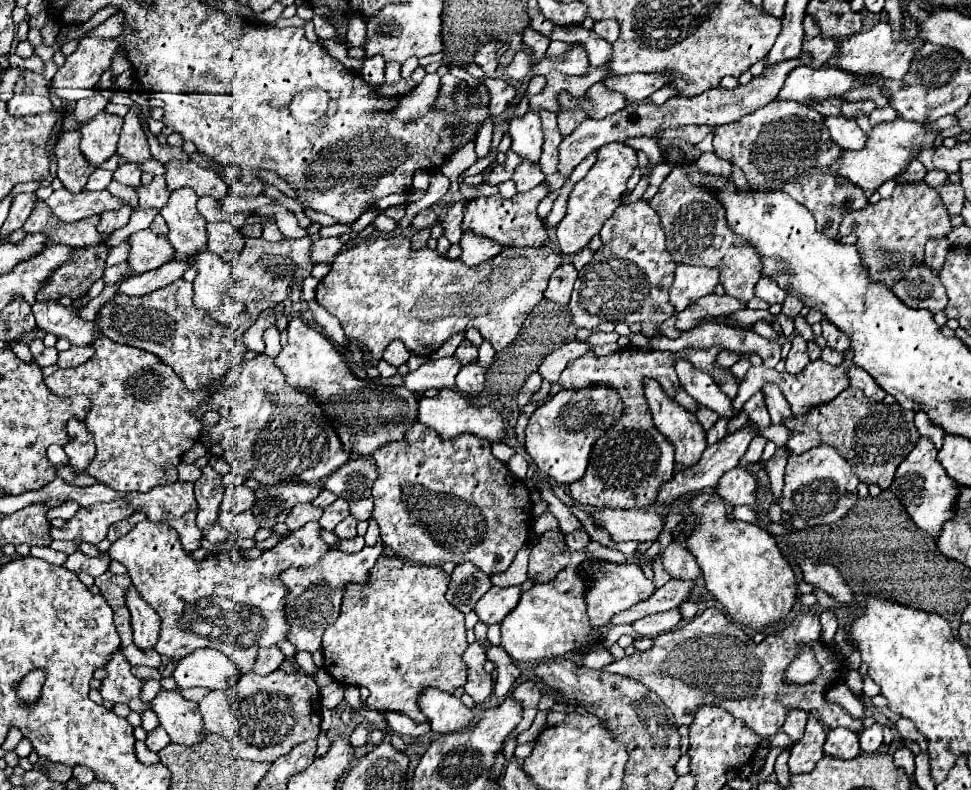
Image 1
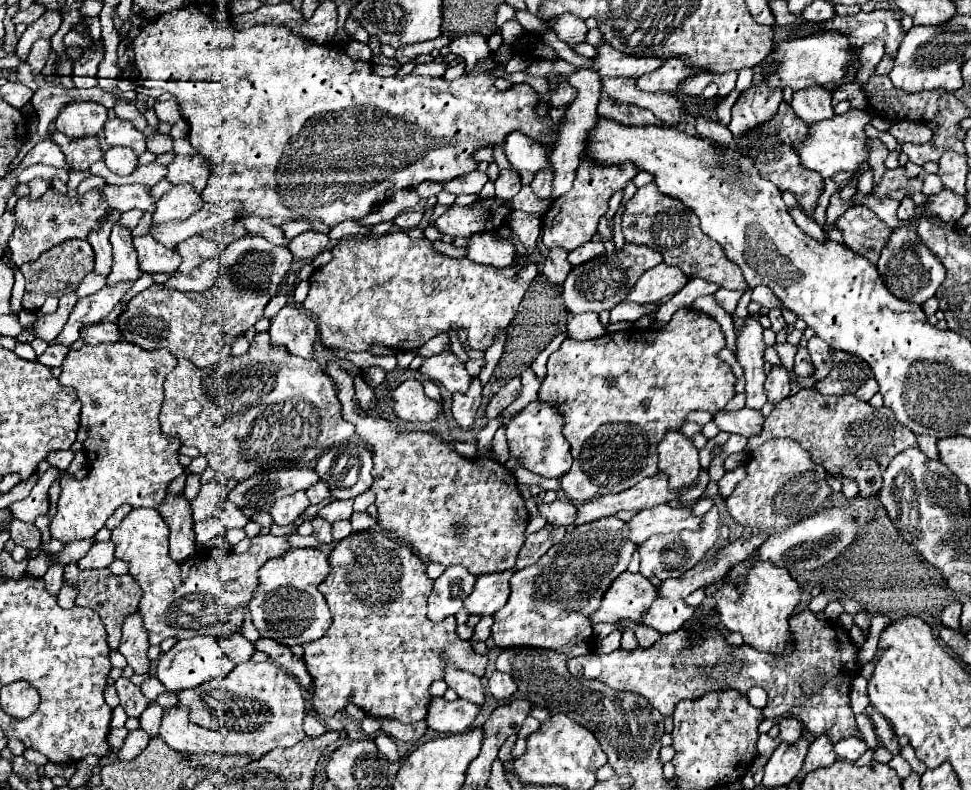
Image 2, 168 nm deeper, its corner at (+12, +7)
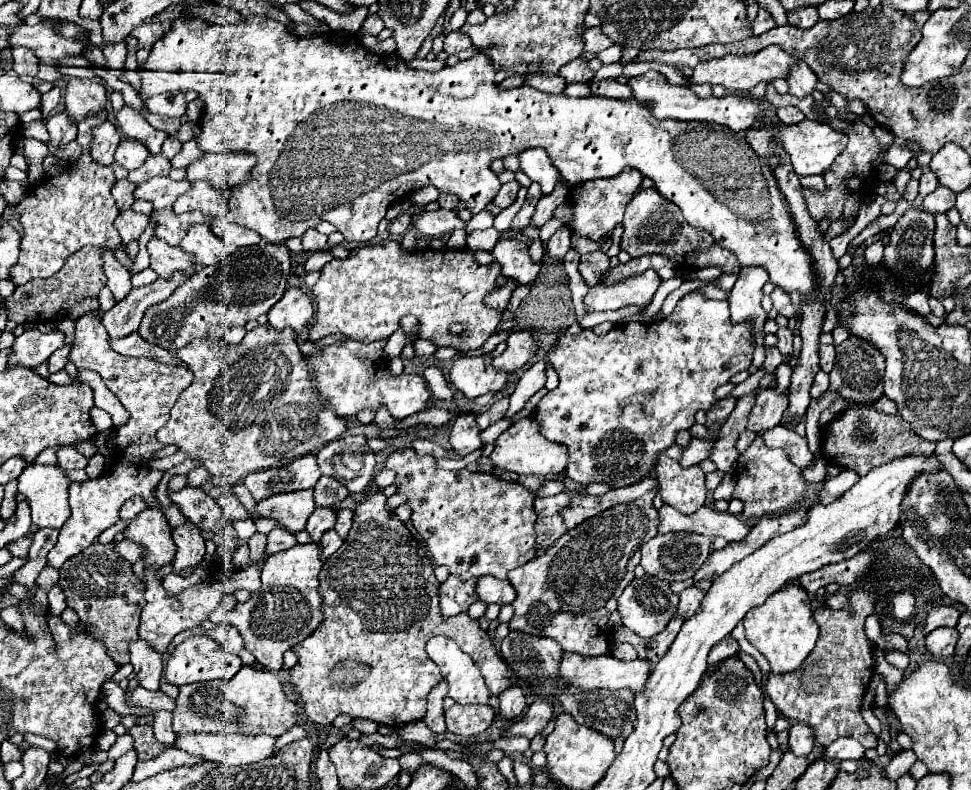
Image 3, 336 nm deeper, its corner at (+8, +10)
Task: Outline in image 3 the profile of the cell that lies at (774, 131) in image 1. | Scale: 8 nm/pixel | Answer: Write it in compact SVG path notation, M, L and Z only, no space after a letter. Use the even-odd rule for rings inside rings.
M787 106L787 108L777 108L777 118L783 124L799 124L805 120L805 114L795 106Z

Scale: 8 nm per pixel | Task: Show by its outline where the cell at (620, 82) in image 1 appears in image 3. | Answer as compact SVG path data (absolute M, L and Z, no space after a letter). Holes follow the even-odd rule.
M767 46L757 54L729 54L725 58L715 58L709 62L699 62L695 66L695 72L691 76L693 82L697 84L721 84L723 88L727 88L729 92L739 90L739 92L747 92L749 88L753 88L755 84L759 84L761 80L771 82L775 78L787 78L787 66L791 62L797 62L795 56L785 54L783 50L779 50L779 46Z

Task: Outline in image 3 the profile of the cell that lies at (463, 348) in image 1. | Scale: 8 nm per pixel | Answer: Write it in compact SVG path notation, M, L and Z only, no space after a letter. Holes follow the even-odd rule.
M513 332L507 340L507 350L493 360L493 366L505 372L519 370L533 360L533 356L537 354L535 350L537 350L537 340L533 332Z

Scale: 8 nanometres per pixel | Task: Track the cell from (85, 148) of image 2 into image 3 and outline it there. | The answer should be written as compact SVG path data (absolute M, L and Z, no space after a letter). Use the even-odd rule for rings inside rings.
M107 120L93 130L91 156L95 158L95 162L109 166L109 164L115 162L113 154L115 154L119 142L121 142L121 134L119 134L117 126L111 120Z

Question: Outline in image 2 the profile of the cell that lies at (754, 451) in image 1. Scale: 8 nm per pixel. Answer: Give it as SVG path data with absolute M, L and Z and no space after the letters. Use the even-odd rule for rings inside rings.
M801 389L777 403L773 413L765 419L761 434L751 437L746 449L751 452L777 437L799 441L829 475L843 475L857 481L863 497L871 497L881 489L881 475L895 455L907 447L917 447L915 435L907 427L899 425L895 413L885 405L873 407L853 395L827 397L815 389Z

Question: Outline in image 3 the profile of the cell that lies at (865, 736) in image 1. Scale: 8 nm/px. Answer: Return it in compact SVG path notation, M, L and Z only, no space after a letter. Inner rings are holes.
M839 738L831 746L825 748L825 758L829 762L843 762L843 760L859 760L863 758L865 748L855 742L855 738Z

